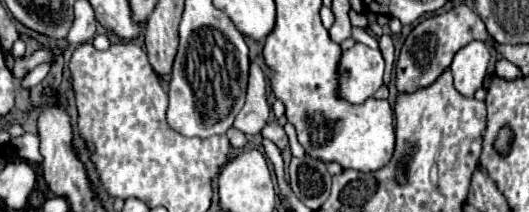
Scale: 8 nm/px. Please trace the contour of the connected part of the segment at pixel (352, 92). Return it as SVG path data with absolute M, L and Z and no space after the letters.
M356 43L340 59L340 91L350 103L362 103L382 85L384 57L378 49Z

